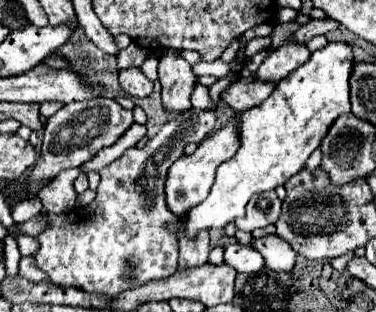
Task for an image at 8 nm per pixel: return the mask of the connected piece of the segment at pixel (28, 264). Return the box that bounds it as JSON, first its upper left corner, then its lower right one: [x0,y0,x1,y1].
[20,257,50,281]

